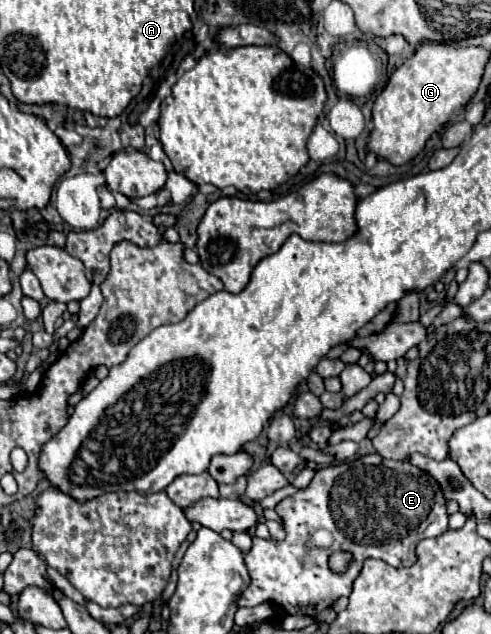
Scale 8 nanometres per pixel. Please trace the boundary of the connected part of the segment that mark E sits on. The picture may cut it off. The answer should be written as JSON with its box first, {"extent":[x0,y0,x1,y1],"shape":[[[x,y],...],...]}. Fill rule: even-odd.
{"extent":[237,456,449,618],"shape":[[[363,456],[353,462],[319,468],[307,488],[297,490],[293,496],[287,496],[275,508],[287,532],[285,540],[273,542],[273,540],[261,540],[257,536],[253,538],[253,548],[245,556],[251,584],[245,588],[237,604],[257,606],[263,602],[271,602],[277,608],[281,608],[285,614],[305,614],[305,616],[315,618],[321,610],[333,606],[337,598],[351,594],[353,580],[359,576],[363,562],[367,558],[381,558],[393,568],[413,566],[417,562],[417,554],[415,554],[417,544],[425,538],[437,538],[447,532],[449,516],[445,508],[447,508],[447,502],[443,498],[443,492],[439,490],[439,484],[427,472],[415,468],[409,462],[381,460],[381,464],[377,466],[377,456]],[[319,528],[325,528],[333,534],[331,548],[317,548],[311,544],[311,536]],[[339,550],[351,552],[353,558],[345,572],[335,574],[329,568],[329,556]]]}

